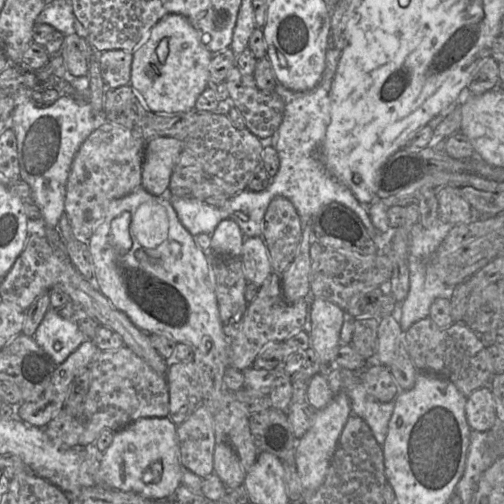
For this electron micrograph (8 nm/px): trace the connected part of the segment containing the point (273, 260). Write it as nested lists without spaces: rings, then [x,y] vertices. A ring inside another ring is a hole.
[[[283,196],[272,199],[265,213],[261,237],[274,272],[281,275],[292,263],[301,236],[300,215],[292,202]]]

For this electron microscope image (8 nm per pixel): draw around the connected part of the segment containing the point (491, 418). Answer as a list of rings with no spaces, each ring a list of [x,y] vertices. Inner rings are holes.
[[[488,386],[472,392],[466,399],[466,418],[472,430],[488,432],[496,424],[496,404]]]

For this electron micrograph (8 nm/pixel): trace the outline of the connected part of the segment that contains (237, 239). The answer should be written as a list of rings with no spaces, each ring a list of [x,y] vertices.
[[[222,220],[211,234],[212,252],[241,259],[242,245],[245,236],[239,225],[231,220]]]

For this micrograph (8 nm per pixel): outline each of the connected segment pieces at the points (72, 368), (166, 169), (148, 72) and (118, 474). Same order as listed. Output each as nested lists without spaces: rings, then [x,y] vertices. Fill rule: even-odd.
[[[86,339],[68,358],[57,365],[42,396],[34,402],[22,402],[16,407],[17,418],[44,429],[62,409],[74,378],[90,363],[99,351],[92,339]]]
[[[161,136],[146,142],[141,186],[155,196],[171,198],[168,190],[173,169],[183,150],[183,142]]]
[[[166,15],[134,50],[130,85],[152,112],[178,113],[193,110],[199,95],[210,85],[211,57],[212,52],[204,47],[198,32],[185,16]]]
[[[142,417],[114,432],[110,446],[100,452],[99,481],[107,487],[138,493],[152,500],[172,498],[182,483],[182,465],[179,458],[177,425],[170,417]]]

